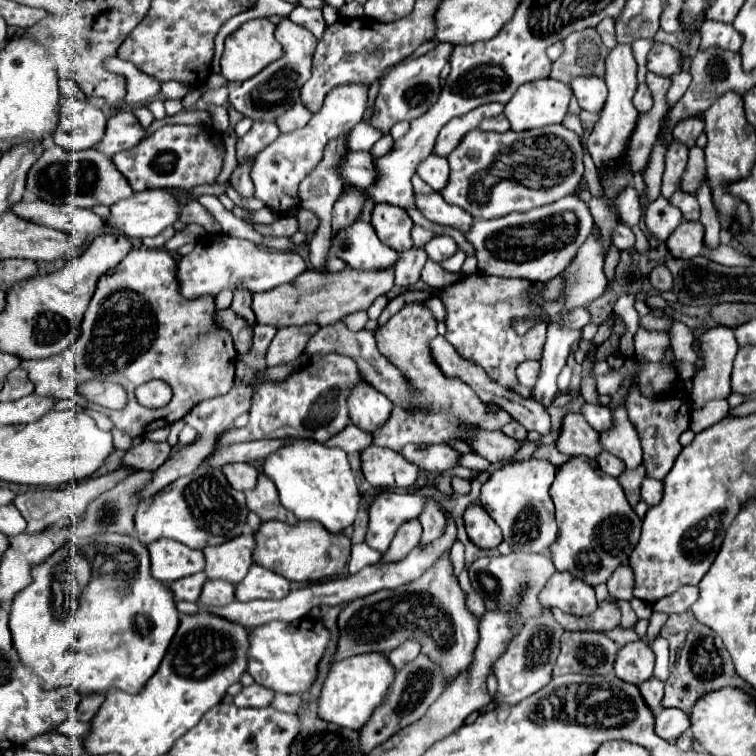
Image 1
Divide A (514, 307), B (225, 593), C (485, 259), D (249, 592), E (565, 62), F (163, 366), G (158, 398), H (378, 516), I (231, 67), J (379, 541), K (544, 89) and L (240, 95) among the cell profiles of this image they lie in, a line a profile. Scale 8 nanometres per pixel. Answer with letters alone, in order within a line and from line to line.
A
B
C
D
E
F
G
H J
I
K
L

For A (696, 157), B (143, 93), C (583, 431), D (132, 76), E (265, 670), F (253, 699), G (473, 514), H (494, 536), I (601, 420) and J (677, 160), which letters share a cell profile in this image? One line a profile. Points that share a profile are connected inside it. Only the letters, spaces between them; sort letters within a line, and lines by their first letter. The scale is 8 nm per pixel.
A
B D
C
E
F
G H
I
J

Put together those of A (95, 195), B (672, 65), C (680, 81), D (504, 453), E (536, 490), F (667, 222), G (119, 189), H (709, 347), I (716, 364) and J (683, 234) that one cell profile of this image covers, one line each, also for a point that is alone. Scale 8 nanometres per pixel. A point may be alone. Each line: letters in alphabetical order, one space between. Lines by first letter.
A G
B
C
D
E
F
H I
J

